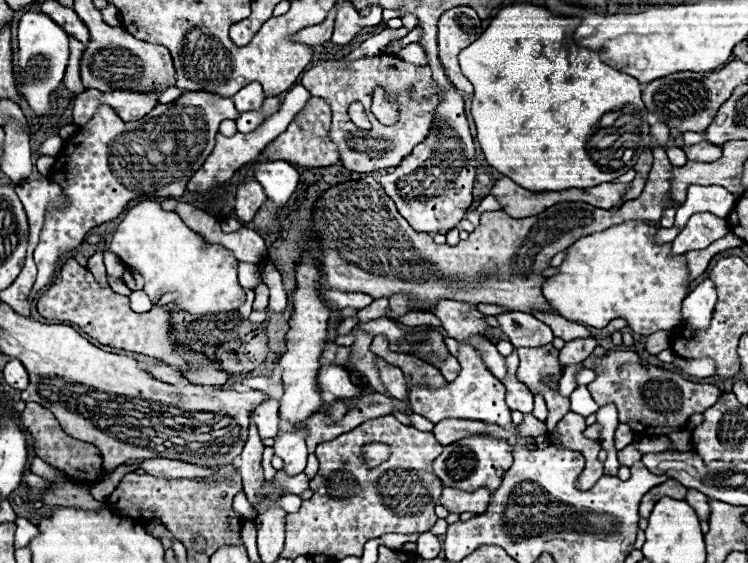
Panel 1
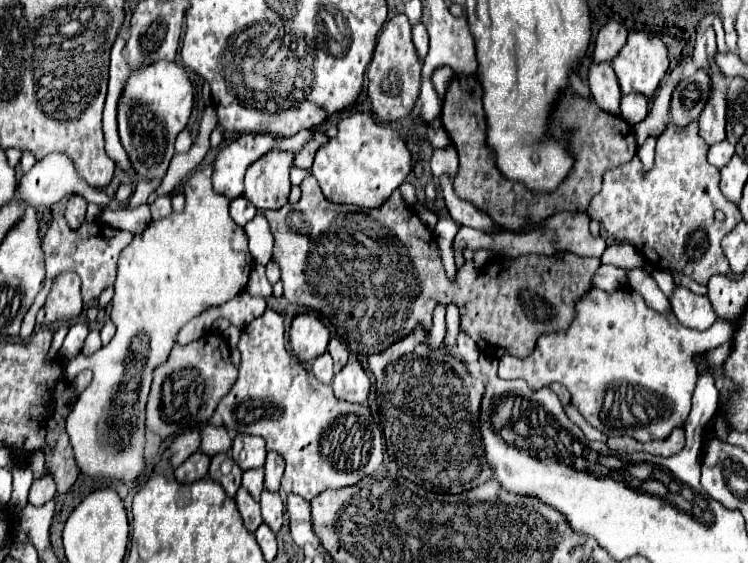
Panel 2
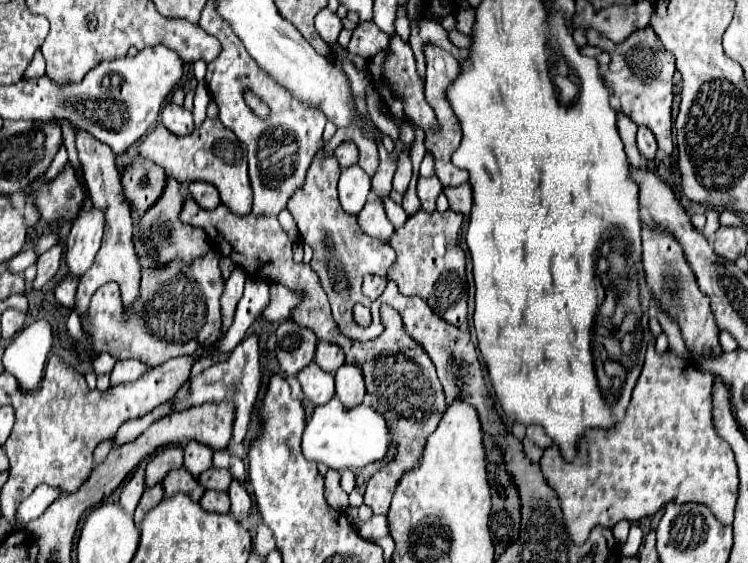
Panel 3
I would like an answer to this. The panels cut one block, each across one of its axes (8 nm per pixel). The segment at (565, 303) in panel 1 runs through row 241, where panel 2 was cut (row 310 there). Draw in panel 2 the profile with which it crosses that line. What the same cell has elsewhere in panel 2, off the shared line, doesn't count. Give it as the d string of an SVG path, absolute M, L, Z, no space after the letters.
M600 288L590 290L576 304L576 318L566 332L544 334L536 350L528 358L502 356L498 376L500 378L524 378L532 388L544 388L552 382L560 382L570 390L572 404L578 412L598 430L610 434L622 434L648 442L654 438L666 438L670 430L682 427L692 406L692 394L698 382L694 358L704 350L722 346L732 338L732 322L716 320L710 330L698 332L682 326L674 316L664 316L648 308L640 294L630 288L620 288L608 294Z

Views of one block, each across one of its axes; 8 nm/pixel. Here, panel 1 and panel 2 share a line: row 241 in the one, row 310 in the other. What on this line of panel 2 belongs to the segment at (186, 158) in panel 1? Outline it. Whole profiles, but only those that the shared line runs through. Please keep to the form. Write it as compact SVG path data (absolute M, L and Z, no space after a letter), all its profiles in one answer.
M60 274L48 294L46 304L40 308L36 324L48 326L58 320L76 320L82 314L80 278L78 274Z

